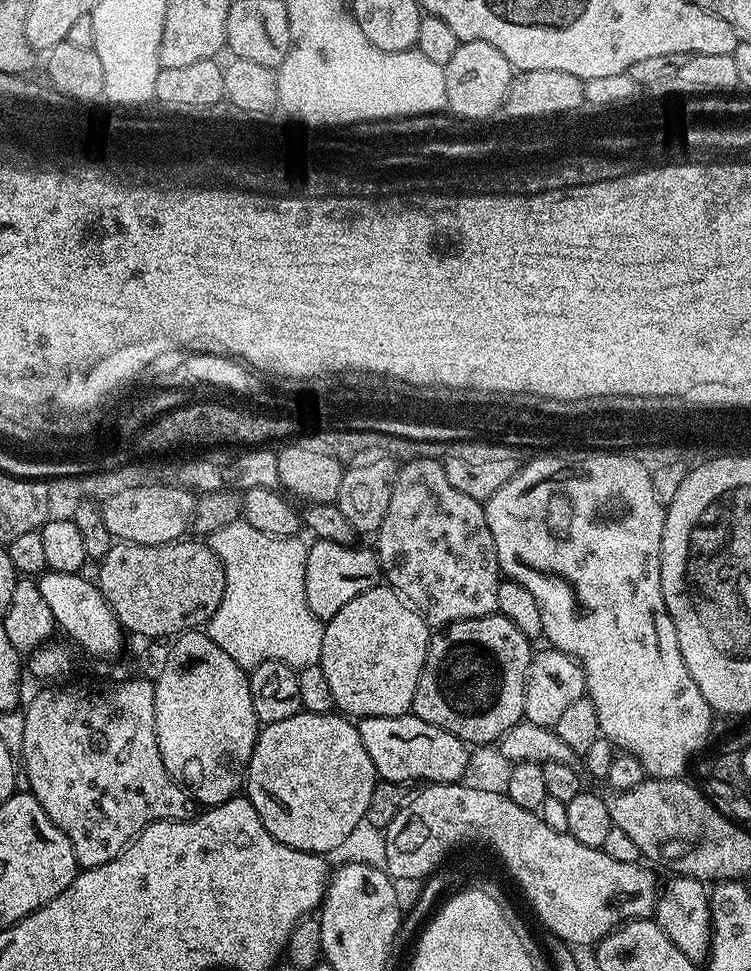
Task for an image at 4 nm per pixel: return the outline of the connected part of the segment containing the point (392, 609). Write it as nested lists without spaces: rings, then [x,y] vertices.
[[[377,586],[350,598],[327,620],[322,634],[319,666],[330,682],[336,708],[352,718],[411,713],[429,639],[430,625],[394,589]]]

